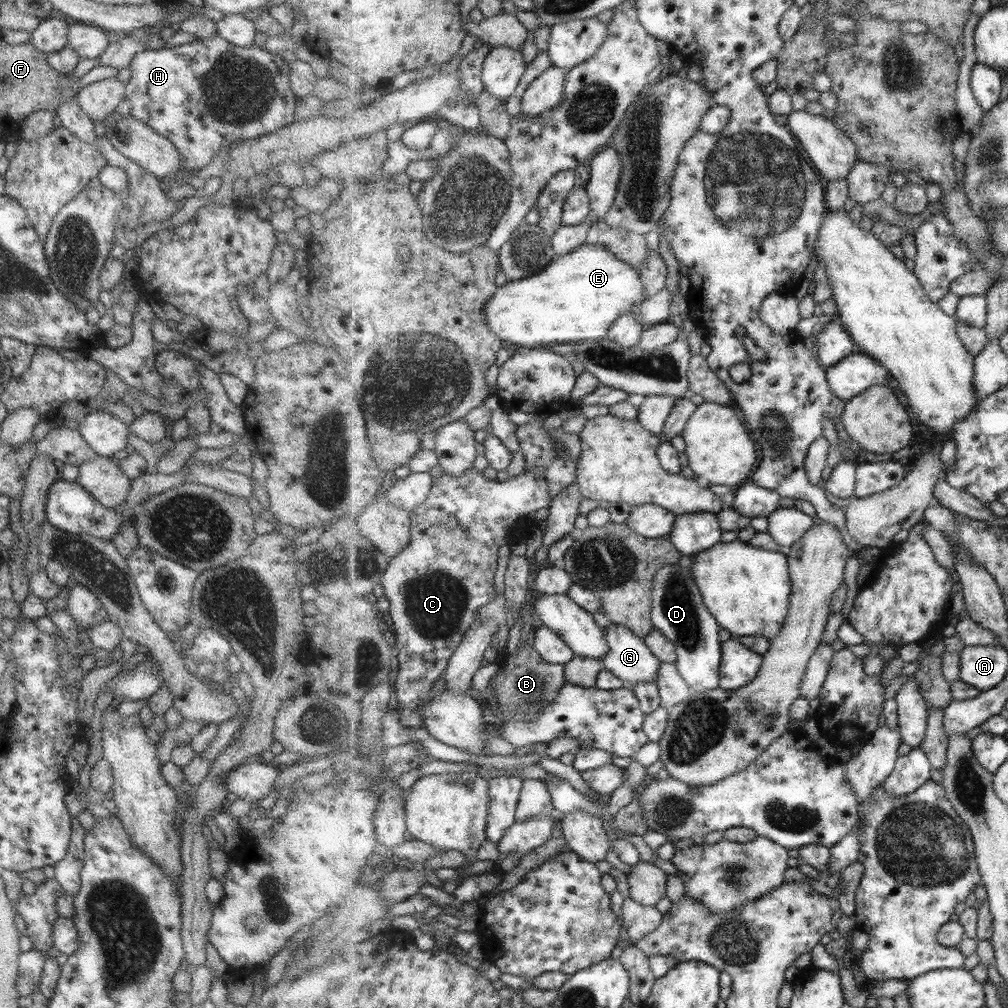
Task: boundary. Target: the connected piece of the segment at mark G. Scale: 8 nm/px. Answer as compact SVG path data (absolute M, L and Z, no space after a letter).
M611 623L604 630L609 644L609 653L601 660L605 669L615 673L630 688L637 683L659 680L659 669L664 663L644 638L625 625Z

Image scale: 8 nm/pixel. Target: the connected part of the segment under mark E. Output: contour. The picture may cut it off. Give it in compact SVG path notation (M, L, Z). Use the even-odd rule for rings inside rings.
M586 242L573 252L554 258L544 272L522 280L507 281L504 286L499 287L485 307L485 318L493 332L511 349L537 349L539 346L604 339L613 323L621 319L621 315L631 311L634 306L641 306L647 299L640 270L630 265L619 260L617 255L606 247Z

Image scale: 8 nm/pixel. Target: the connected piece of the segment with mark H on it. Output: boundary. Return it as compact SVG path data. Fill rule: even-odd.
M213 35L198 42L135 54L128 67L131 75L124 100L129 102L128 113L135 121L143 122L175 145L184 171L195 172L207 166L225 145L259 138L294 122L295 102L299 98L290 89L288 64L289 60L257 46L234 46Z

